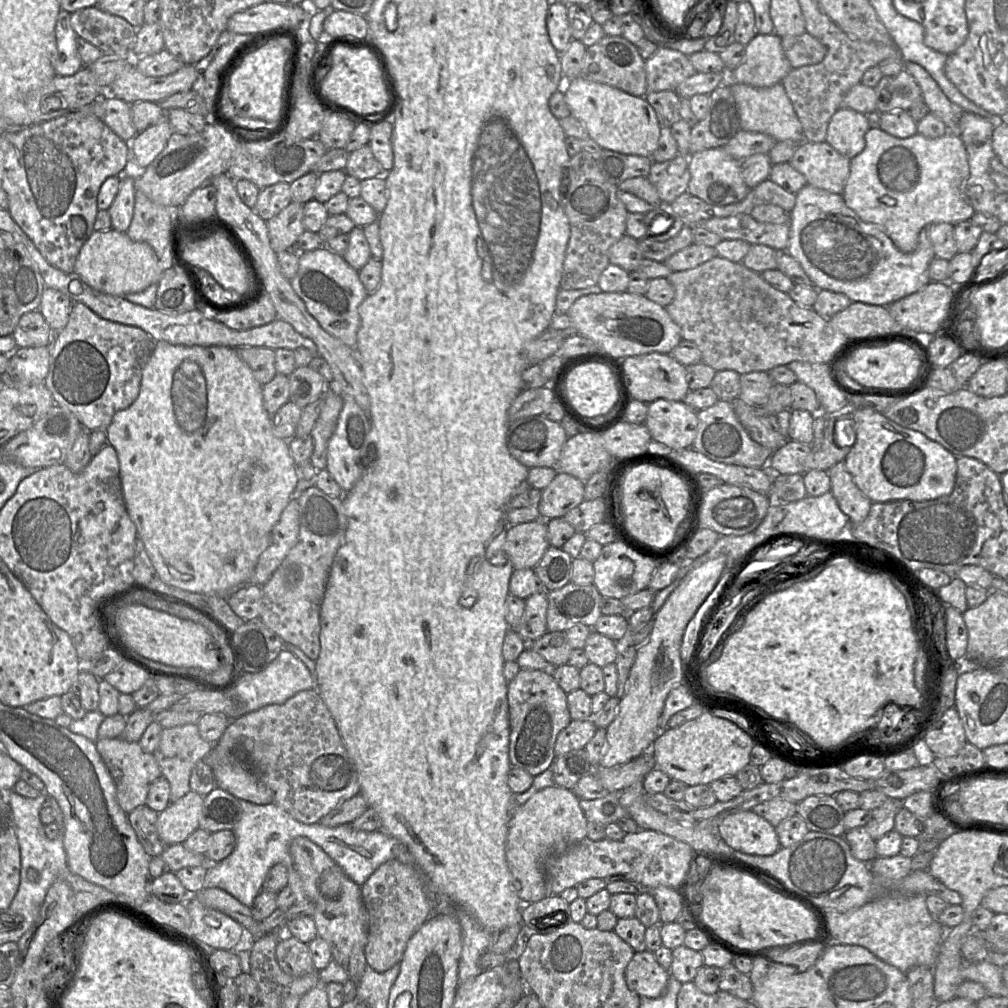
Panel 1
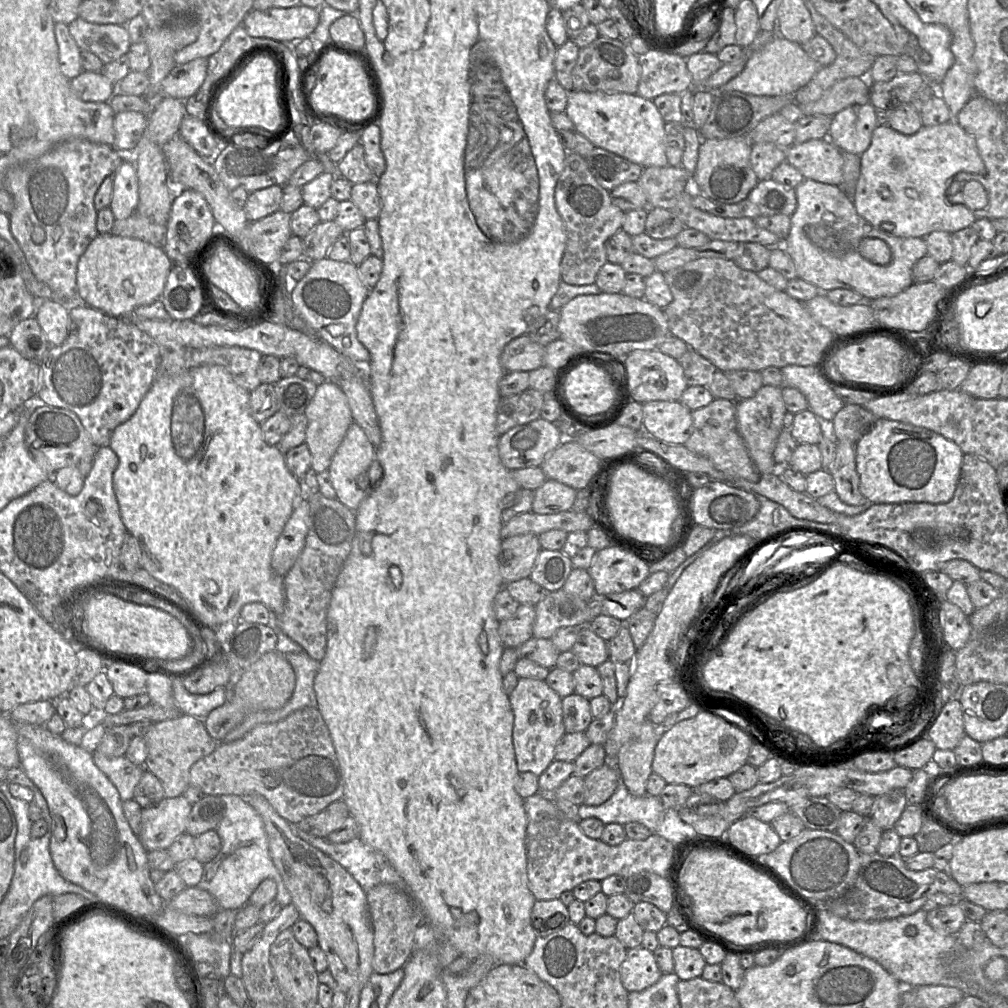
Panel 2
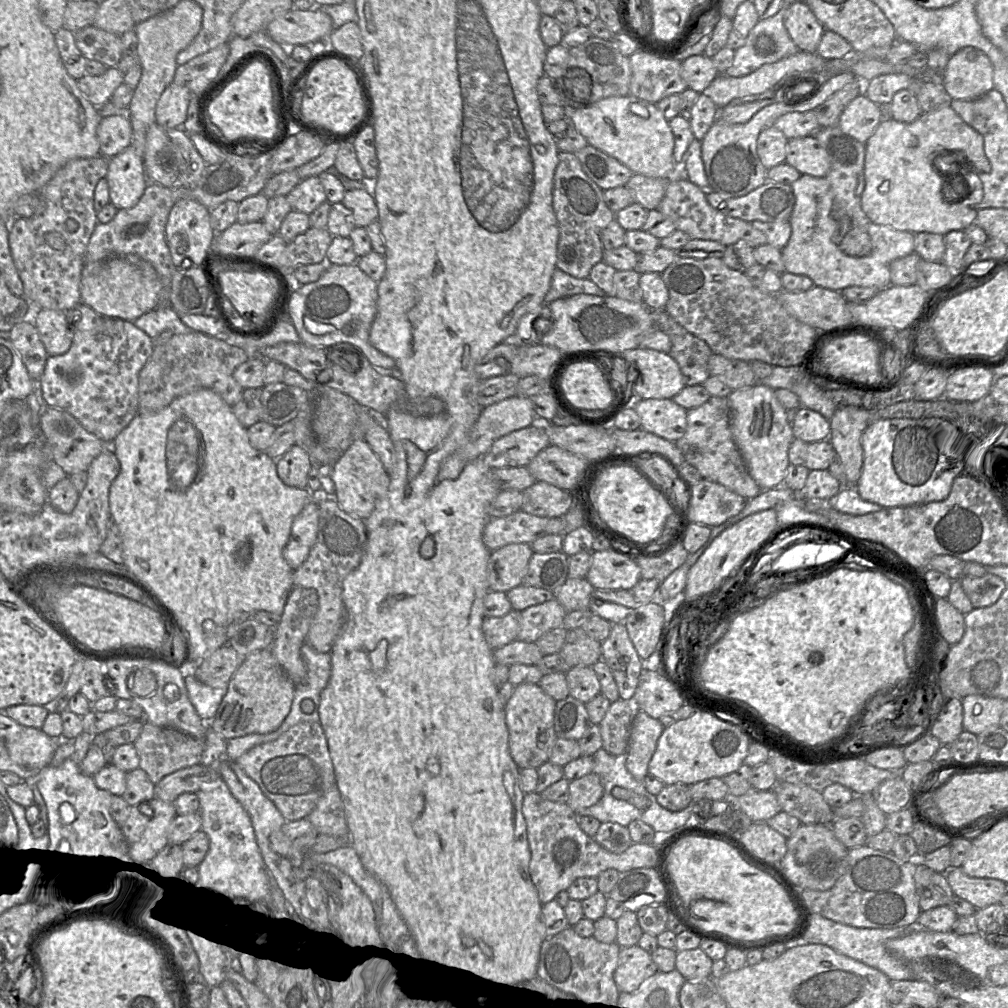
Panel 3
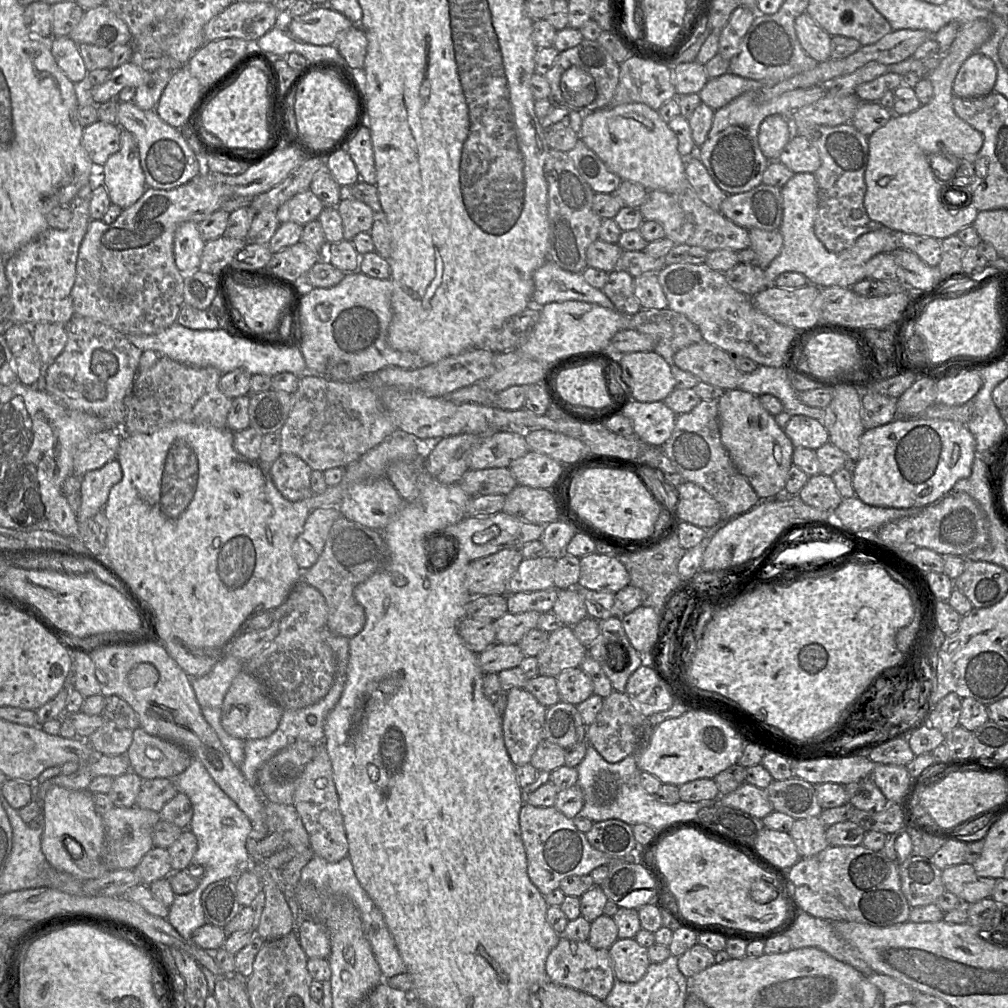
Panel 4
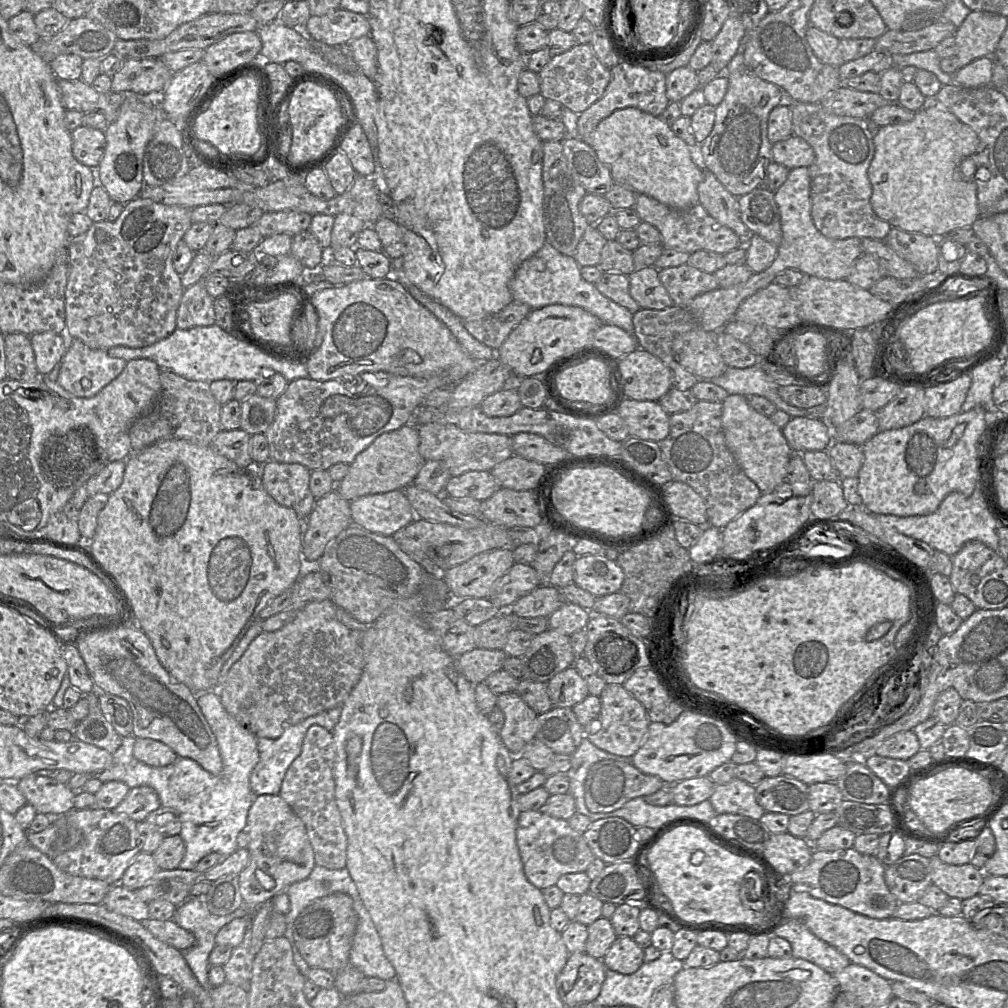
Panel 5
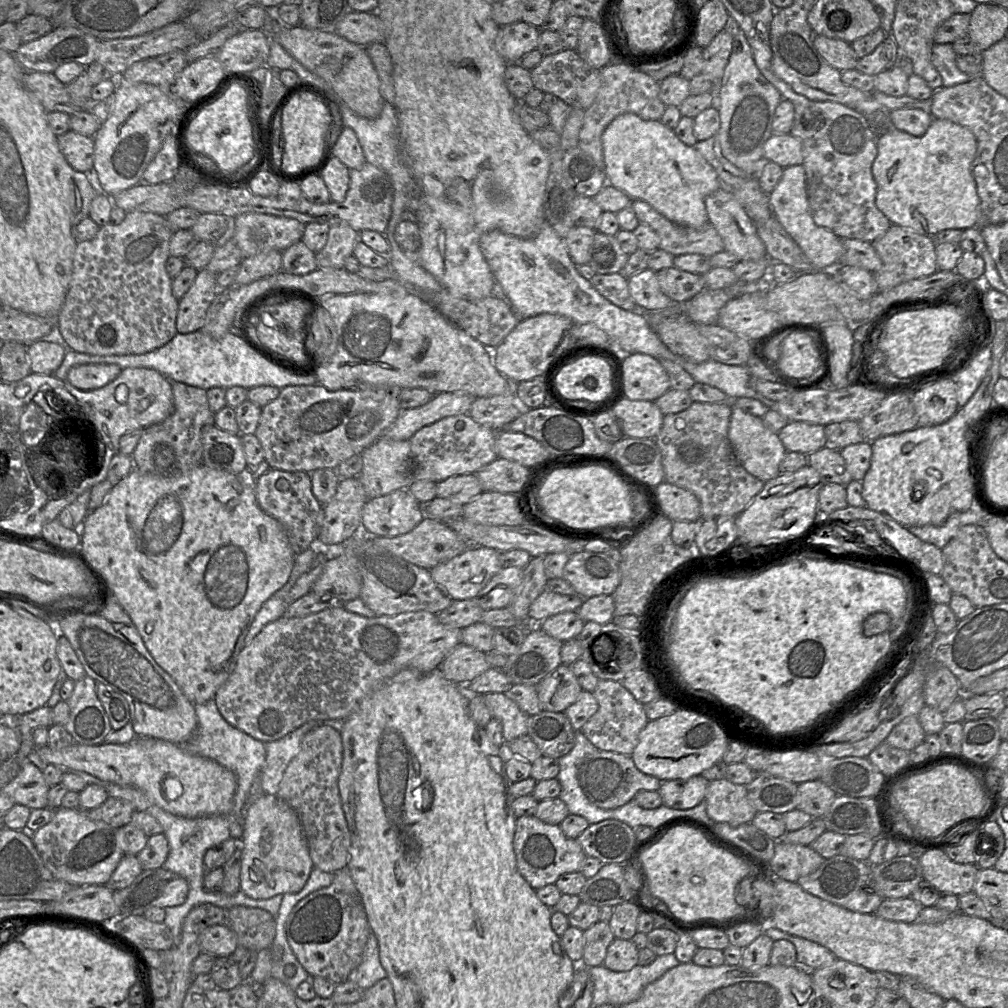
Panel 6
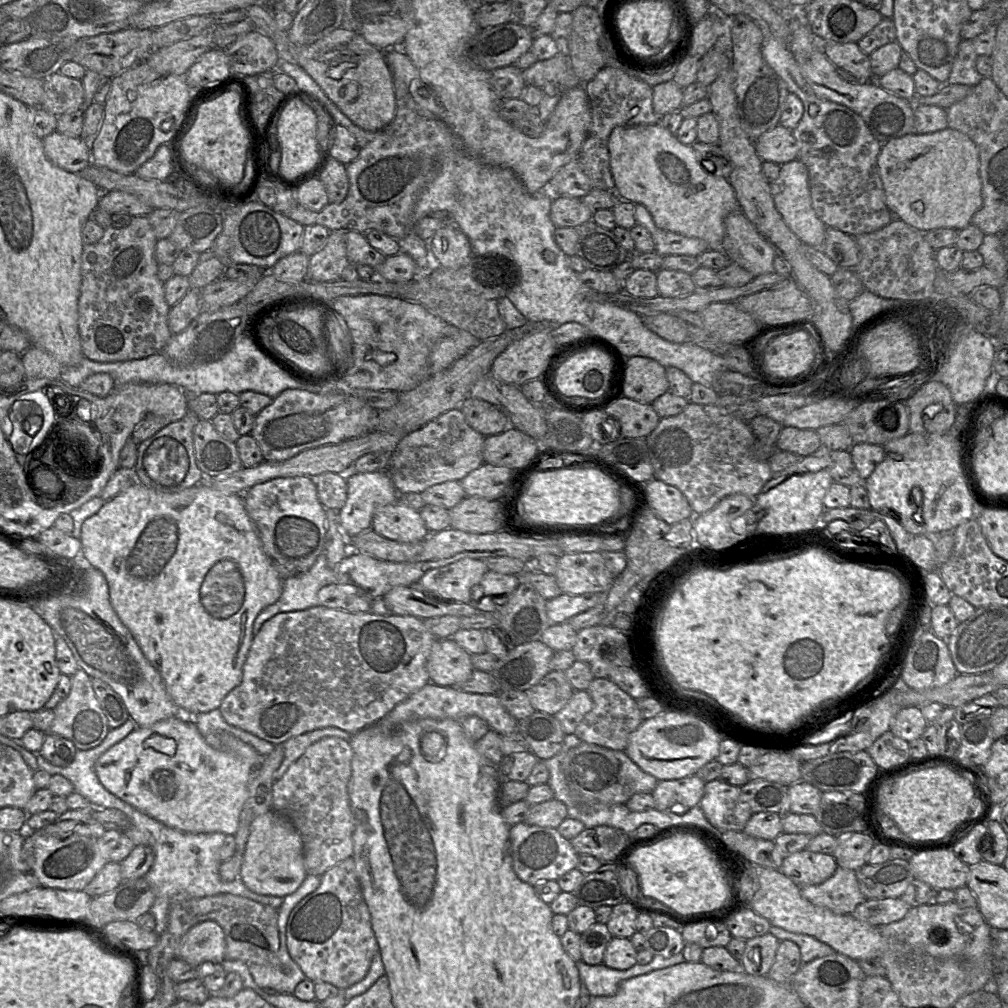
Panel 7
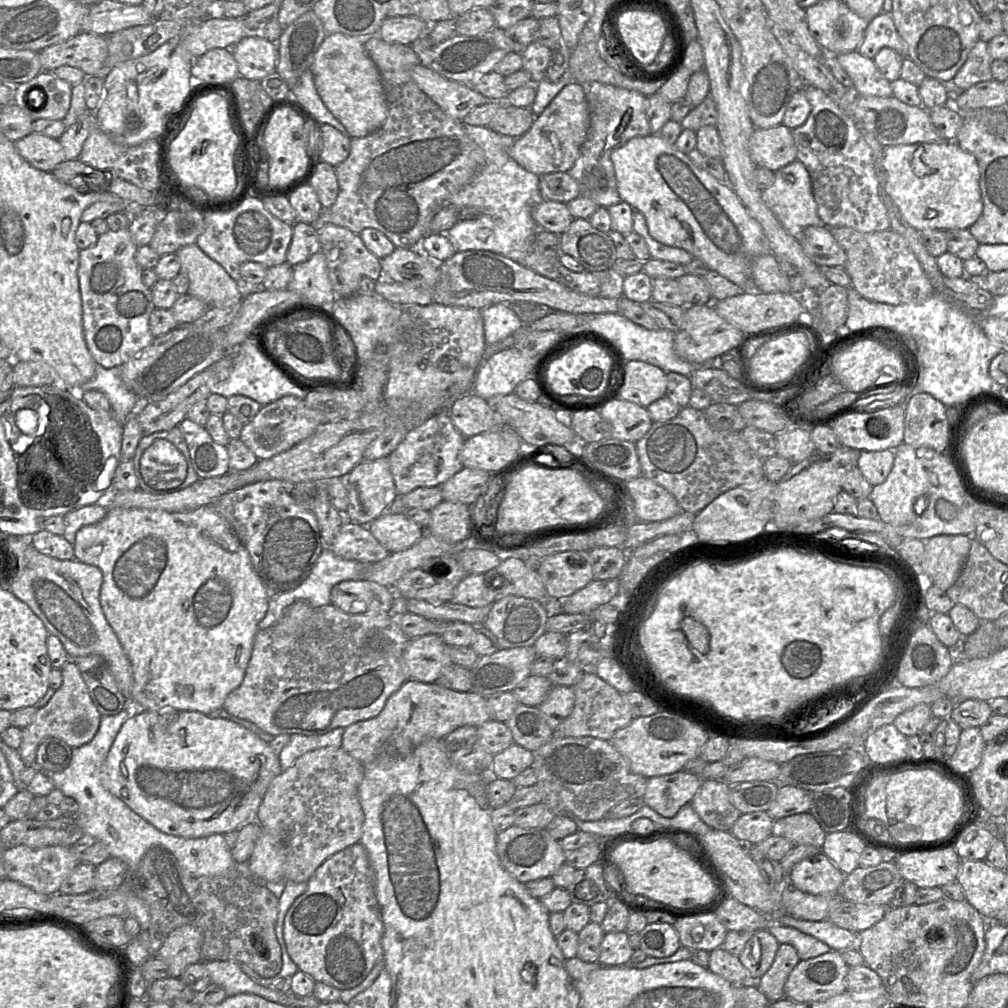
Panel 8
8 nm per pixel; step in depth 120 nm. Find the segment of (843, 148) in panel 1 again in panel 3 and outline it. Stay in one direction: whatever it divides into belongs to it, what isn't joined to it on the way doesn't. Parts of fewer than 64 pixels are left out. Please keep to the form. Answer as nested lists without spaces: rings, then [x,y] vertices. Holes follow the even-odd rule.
[[[861,94],[846,106],[836,125],[846,135],[866,144],[880,123],[879,105]]]

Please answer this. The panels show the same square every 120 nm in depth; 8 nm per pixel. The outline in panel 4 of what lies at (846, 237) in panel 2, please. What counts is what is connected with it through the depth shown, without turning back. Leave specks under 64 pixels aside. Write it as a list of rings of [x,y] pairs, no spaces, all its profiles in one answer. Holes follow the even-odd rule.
[[[797,173],[781,188],[783,198],[783,216],[779,231],[783,236],[780,254],[764,269],[767,285],[785,272],[803,274],[810,284],[818,288],[832,286],[851,288],[854,284],[867,278],[866,264],[879,253],[893,253],[899,244],[893,231],[887,228],[861,235],[854,245],[842,252],[829,251],[815,234],[815,218],[818,212],[818,187],[812,173]]]

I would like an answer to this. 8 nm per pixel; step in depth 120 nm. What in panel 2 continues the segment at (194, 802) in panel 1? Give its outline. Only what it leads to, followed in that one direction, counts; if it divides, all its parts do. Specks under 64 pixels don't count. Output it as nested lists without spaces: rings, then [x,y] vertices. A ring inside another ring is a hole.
[[[180,795],[142,808],[138,838],[146,851],[167,849],[177,837],[184,834],[192,806]]]

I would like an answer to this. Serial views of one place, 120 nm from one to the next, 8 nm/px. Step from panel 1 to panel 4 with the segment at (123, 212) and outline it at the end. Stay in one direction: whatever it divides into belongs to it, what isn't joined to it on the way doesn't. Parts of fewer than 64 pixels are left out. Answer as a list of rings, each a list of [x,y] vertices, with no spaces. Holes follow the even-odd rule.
[[[122,130],[120,149],[99,169],[99,178],[111,203],[122,210],[132,206],[143,195],[146,181],[133,134]]]

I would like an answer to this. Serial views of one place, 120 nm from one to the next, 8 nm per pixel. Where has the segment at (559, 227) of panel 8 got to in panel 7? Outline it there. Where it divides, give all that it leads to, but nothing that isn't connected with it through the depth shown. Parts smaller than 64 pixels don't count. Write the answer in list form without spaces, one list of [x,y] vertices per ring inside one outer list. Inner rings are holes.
[[[555,196],[550,206],[550,219],[555,227],[577,227],[591,220],[593,212],[581,198]]]

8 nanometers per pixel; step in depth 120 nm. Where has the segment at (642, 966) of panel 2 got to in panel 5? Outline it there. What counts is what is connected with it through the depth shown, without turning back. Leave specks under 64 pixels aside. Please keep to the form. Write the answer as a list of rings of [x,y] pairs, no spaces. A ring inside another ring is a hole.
[[[617,937],[604,956],[603,963],[608,970],[633,974],[644,963],[644,949],[632,937]]]

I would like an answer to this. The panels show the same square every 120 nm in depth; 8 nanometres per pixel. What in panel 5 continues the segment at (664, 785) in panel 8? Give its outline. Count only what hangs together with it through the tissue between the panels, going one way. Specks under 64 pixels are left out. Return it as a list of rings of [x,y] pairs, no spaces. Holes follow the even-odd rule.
[[[709,776],[694,777],[670,784],[672,803],[677,805],[696,805],[710,798],[715,784]]]

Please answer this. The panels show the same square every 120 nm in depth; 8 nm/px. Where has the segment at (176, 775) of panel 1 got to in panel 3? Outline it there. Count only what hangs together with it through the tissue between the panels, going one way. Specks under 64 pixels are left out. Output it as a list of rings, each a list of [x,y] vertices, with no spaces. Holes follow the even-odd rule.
[[[145,720],[142,731],[133,744],[139,756],[139,767],[148,774],[153,784],[177,770],[200,763],[206,757],[204,738],[191,736],[176,728],[156,726]]]

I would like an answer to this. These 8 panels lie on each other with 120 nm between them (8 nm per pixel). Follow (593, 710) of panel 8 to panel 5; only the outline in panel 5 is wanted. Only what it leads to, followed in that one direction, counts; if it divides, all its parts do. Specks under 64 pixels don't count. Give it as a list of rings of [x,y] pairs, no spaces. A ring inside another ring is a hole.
[[[606,684],[599,698],[601,700],[600,714],[583,727],[584,738],[610,754],[632,757],[643,743],[649,727],[647,710],[619,684]]]

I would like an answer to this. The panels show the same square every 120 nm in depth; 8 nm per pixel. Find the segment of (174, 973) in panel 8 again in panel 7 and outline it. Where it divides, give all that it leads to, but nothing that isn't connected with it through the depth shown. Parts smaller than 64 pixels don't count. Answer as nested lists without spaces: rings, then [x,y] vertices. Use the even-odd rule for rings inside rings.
[[[204,921],[193,926],[181,939],[177,958],[193,966],[205,962],[222,963],[225,960],[225,935],[215,921]]]

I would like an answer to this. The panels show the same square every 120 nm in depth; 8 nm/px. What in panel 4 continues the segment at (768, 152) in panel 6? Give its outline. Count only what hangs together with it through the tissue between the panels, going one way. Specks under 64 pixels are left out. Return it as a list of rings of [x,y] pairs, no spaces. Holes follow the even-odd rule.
[[[794,133],[778,157],[795,174],[814,174],[821,165],[817,147],[802,135]]]

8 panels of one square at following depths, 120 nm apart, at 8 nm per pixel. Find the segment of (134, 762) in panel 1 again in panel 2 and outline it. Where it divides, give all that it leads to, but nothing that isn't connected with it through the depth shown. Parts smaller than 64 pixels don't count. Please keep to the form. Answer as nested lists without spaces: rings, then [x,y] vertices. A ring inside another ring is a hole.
[[[97,751],[93,752],[96,766],[117,788],[123,801],[132,800],[134,790],[145,770],[143,765],[131,762],[126,756],[108,757]]]

